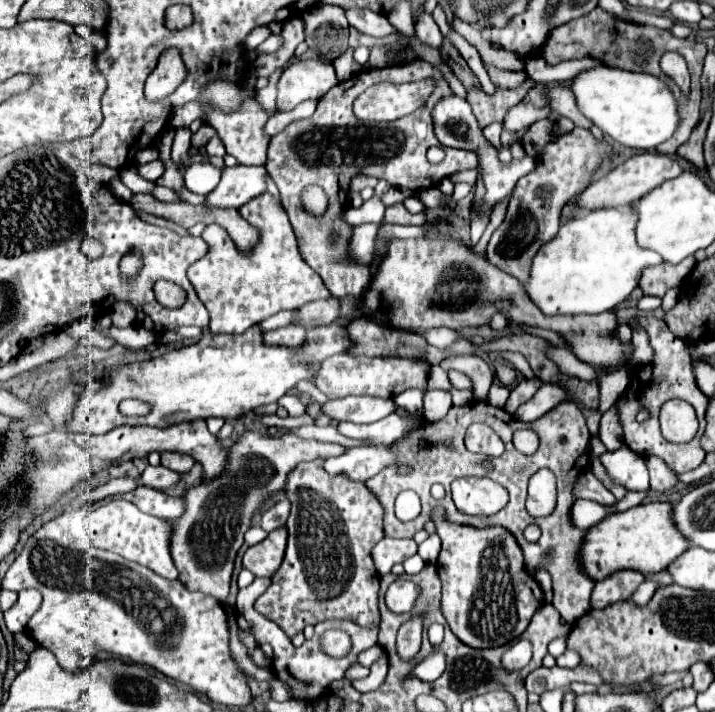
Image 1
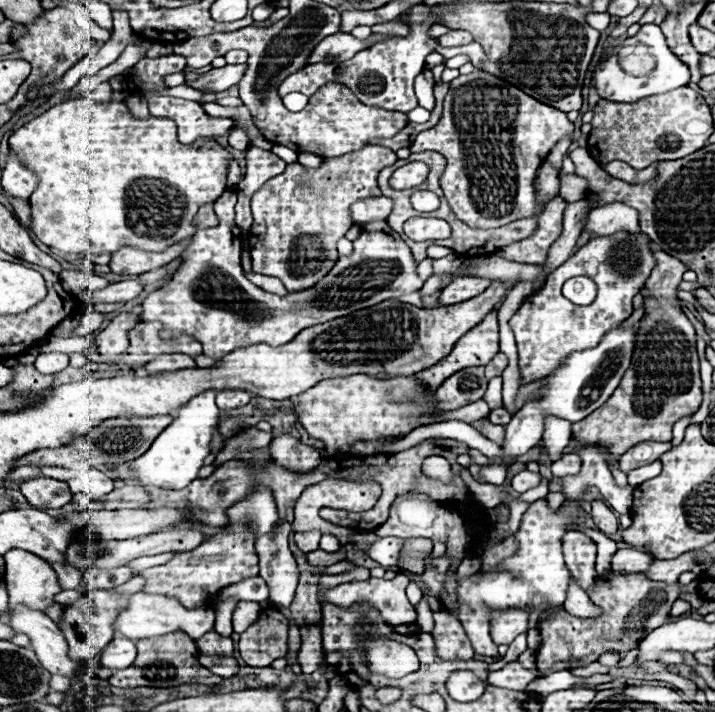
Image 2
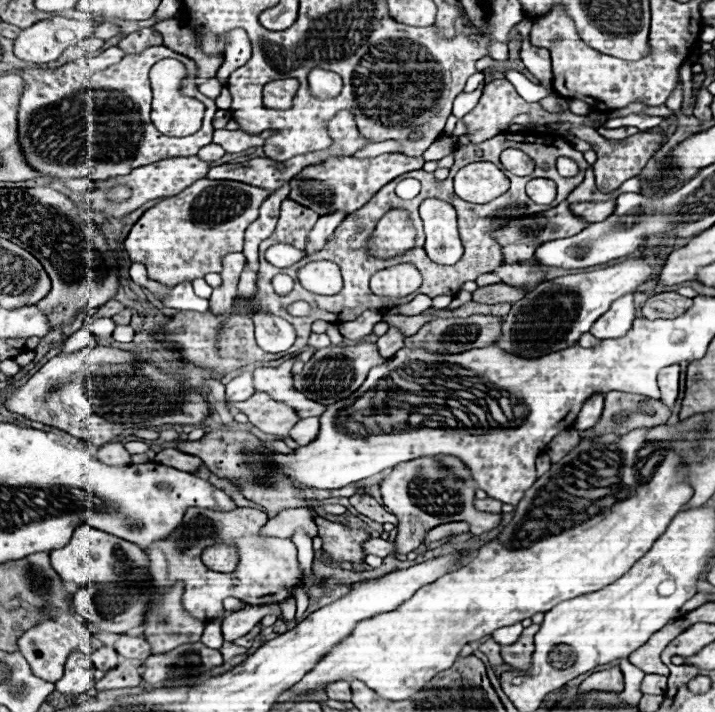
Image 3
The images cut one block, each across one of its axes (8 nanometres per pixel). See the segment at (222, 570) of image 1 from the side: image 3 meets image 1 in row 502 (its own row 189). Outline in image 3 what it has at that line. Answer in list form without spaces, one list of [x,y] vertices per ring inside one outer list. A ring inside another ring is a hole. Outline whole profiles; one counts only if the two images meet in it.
[[[208,178],[198,180],[182,194],[164,198],[156,206],[148,208],[126,236],[124,250],[132,262],[142,262],[148,268],[150,280],[156,280],[168,288],[174,288],[180,282],[204,278],[208,272],[222,272],[222,258],[230,252],[242,252],[244,230],[258,218],[258,208],[266,196],[270,196],[268,190],[258,190],[256,186],[246,186],[244,182],[222,182]]]

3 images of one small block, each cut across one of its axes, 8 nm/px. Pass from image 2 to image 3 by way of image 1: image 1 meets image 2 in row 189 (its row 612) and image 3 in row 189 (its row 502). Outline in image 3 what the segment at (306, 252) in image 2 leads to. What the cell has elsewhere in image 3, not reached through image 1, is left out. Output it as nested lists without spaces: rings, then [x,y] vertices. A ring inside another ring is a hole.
[[[380,154],[376,158],[328,158],[318,166],[306,166],[302,174],[296,174],[290,180],[290,196],[294,202],[314,210],[316,214],[332,214],[334,210],[346,210],[352,214],[362,208],[370,198],[394,178],[420,170],[424,166],[424,158],[410,158],[404,154]]]

